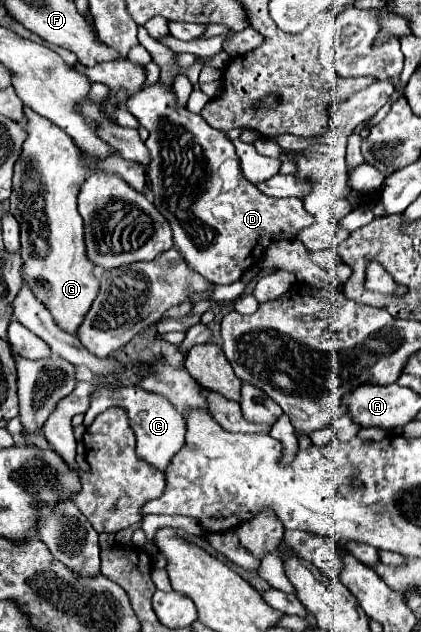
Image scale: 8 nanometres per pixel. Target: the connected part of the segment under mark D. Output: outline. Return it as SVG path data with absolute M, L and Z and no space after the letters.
M159 79L157 83L143 87L127 101L127 109L151 135L151 159L147 177L155 195L153 203L157 211L161 211L161 215L165 215L165 219L169 221L177 251L205 279L219 285L237 281L245 269L261 259L261 251L265 251L271 243L295 239L301 229L315 223L315 217L305 209L301 199L277 199L257 191L257 187L241 175L239 159L235 155L231 139L227 139L223 131L209 127L201 115L193 115L185 107L181 107L177 103L173 83L163 83Z

